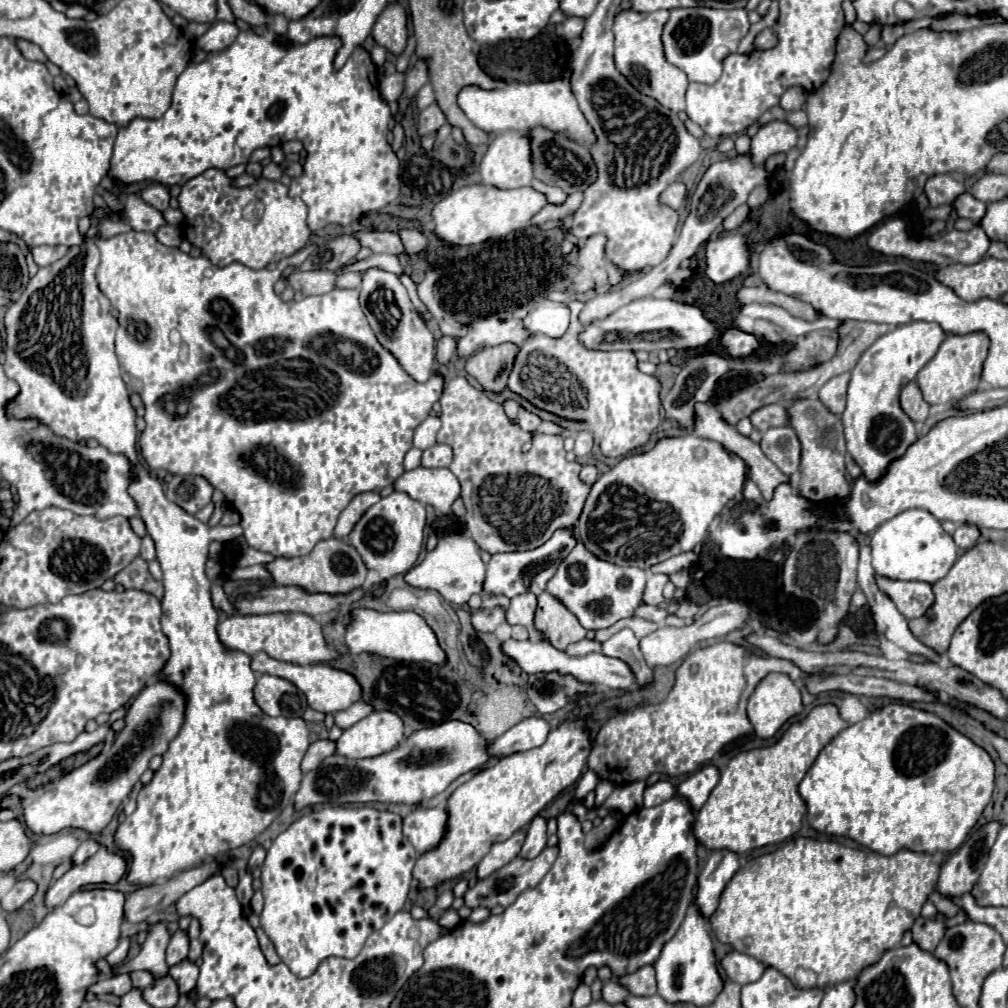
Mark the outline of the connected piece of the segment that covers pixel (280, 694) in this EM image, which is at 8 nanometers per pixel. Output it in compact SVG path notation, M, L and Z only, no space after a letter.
M260 675L254 687L254 699L258 707L270 715L270 717L302 717L306 709L304 693L288 683L286 679L280 679L276 675Z

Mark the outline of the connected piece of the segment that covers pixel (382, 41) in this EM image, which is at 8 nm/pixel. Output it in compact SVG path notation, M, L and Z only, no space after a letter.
M390 3L382 15L378 17L372 37L378 45L382 45L392 55L400 55L406 49L408 29L406 29L406 11L400 3Z

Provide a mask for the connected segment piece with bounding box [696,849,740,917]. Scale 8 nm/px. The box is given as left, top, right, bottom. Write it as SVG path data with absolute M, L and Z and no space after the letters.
M716 849L706 861L706 867L698 875L696 903L704 917L710 917L718 905L720 893L740 867L740 855L728 849Z

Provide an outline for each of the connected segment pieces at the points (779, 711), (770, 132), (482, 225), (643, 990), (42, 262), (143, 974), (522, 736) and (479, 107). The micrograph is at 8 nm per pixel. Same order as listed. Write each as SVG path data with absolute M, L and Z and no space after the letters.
M768 673L748 699L748 719L755 735L762 739L770 739L784 721L802 709L800 689L784 673Z
M770 121L760 127L760 131L752 137L752 161L756 165L764 165L768 155L790 151L796 145L796 129L788 121Z
M466 185L458 191L452 191L446 199L442 199L434 209L434 221L436 221L436 233L454 245L478 245L488 239L504 237L512 231L526 229L530 225L530 219L548 205L548 199L544 193L536 191L534 187L518 187L518 189L498 189L490 185Z
M644 965L634 973L622 975L618 977L618 983L622 987L626 987L632 995L640 995L640 997L648 997L656 993L656 973L652 965Z
M40 245L40 247L32 249L32 255L34 255L34 261L38 263L38 267L46 267L46 265L52 265L54 261L58 261L60 257L64 257L66 251L68 251L68 247L64 247L64 245Z
M133 971L131 972L131 979L133 986L142 990L148 987L154 980L152 974L147 971Z
M528 717L508 729L504 735L500 735L496 741L490 743L490 755L512 755L516 751L528 751L534 747L540 747L544 739L548 739L548 733L552 731L552 725L542 717Z
M556 77L552 81L538 83L504 83L504 87L482 89L476 85L462 87L458 93L458 107L466 113L466 117L486 133L502 133L502 131L528 131L532 127L548 127L548 131L556 131L568 135L572 141L584 143L590 147L596 143L596 135L592 135L592 127L584 119L576 97L572 95L568 77Z

